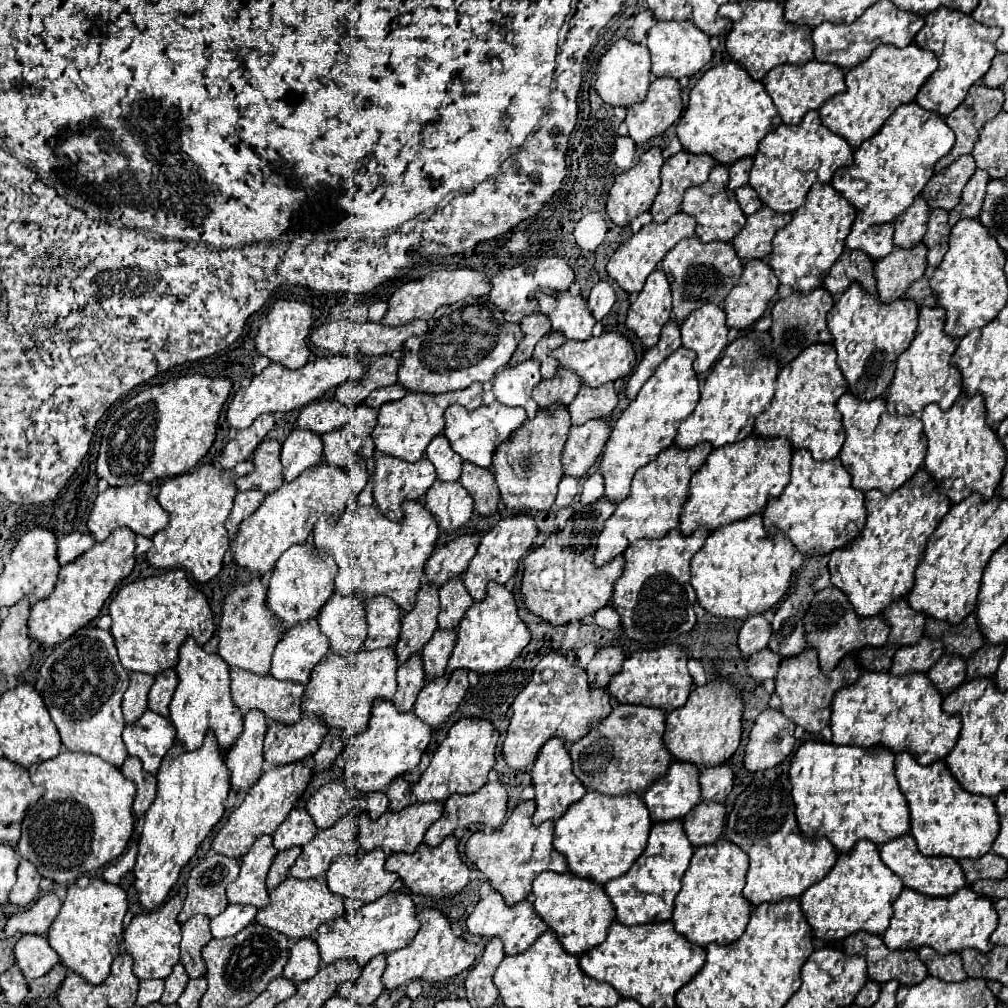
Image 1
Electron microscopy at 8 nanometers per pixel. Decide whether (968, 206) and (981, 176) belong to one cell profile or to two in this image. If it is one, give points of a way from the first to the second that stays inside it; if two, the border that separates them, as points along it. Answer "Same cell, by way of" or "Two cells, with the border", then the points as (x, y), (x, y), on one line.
Same cell, by way of (977, 203)

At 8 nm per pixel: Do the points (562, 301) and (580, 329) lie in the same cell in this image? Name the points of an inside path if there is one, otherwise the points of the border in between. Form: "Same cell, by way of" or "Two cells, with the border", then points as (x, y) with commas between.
Same cell, by way of (565, 324)

